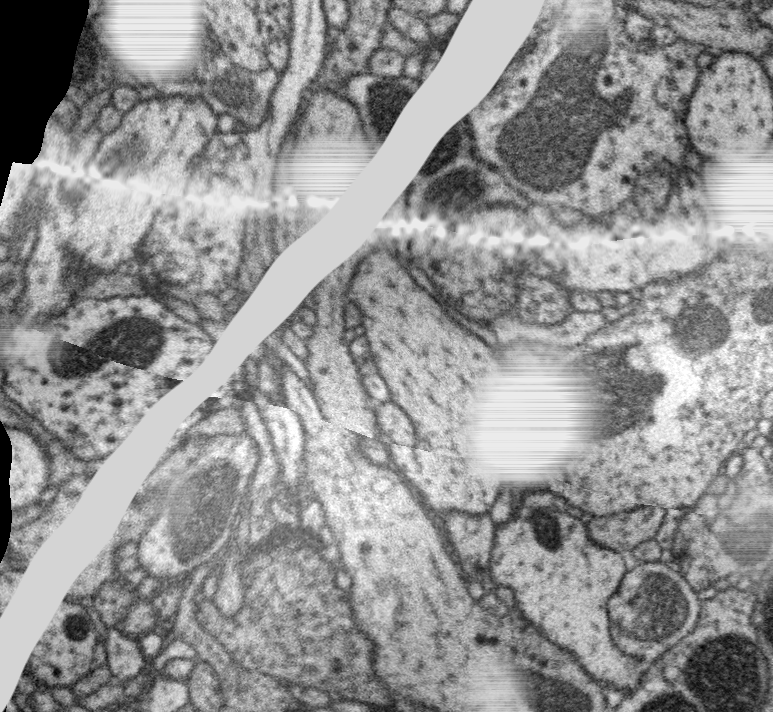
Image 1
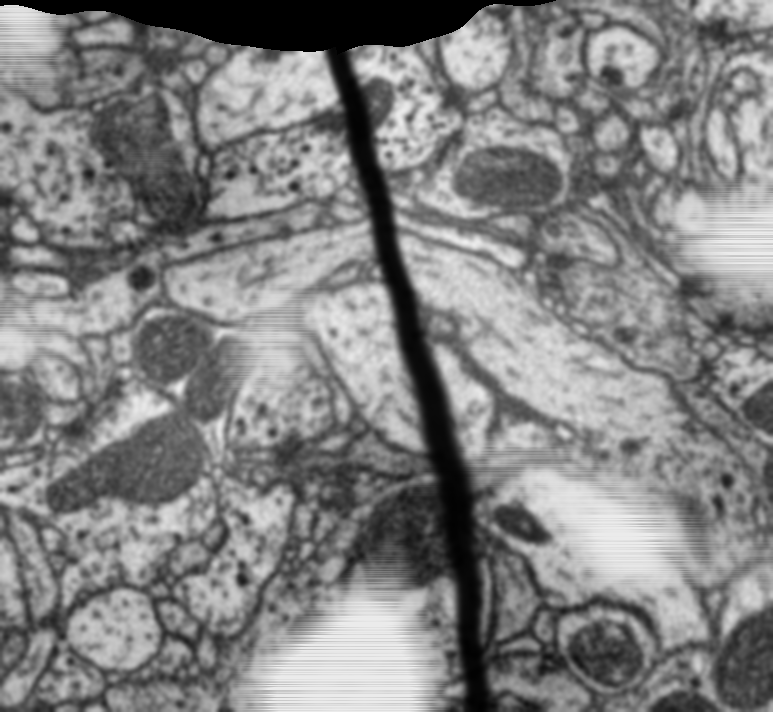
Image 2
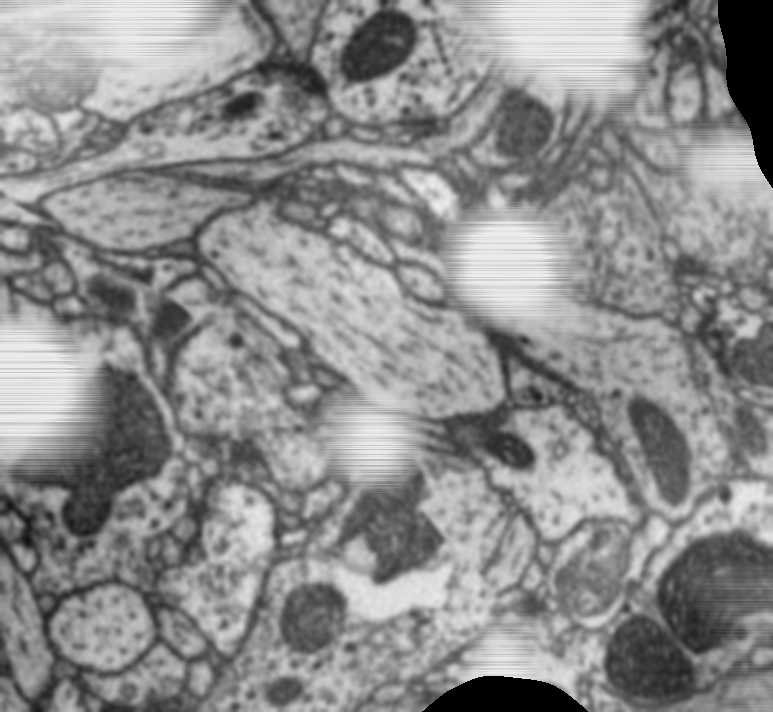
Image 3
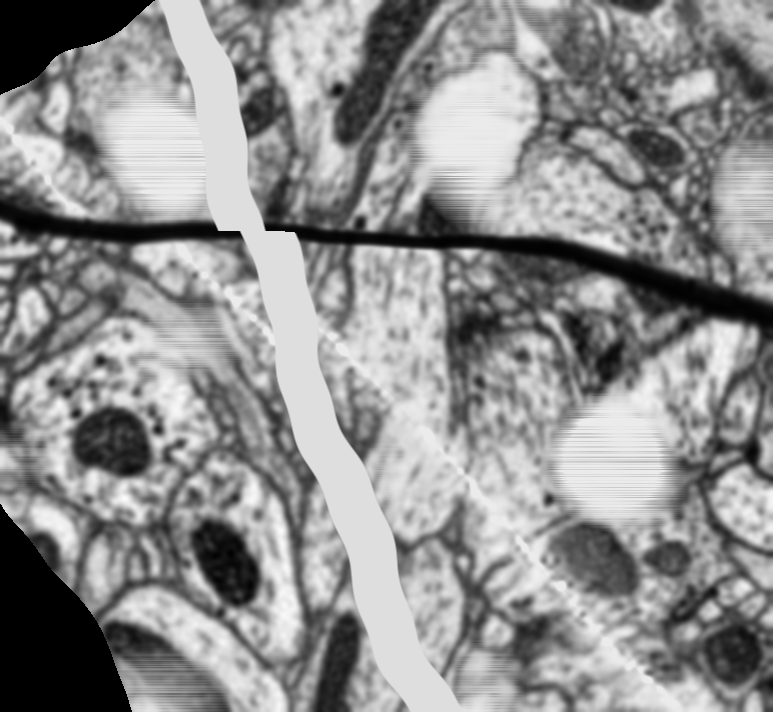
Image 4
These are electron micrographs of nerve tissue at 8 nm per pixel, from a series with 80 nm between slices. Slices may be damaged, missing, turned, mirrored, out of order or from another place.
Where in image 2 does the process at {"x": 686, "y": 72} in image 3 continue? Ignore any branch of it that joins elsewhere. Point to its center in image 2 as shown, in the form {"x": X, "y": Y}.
{"x": 687, "y": 210}

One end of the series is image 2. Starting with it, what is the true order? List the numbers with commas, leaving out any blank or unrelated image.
2, 1, 3, 4

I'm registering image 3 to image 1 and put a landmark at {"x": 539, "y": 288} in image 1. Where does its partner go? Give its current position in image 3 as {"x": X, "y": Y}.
{"x": 282, "y": 457}

